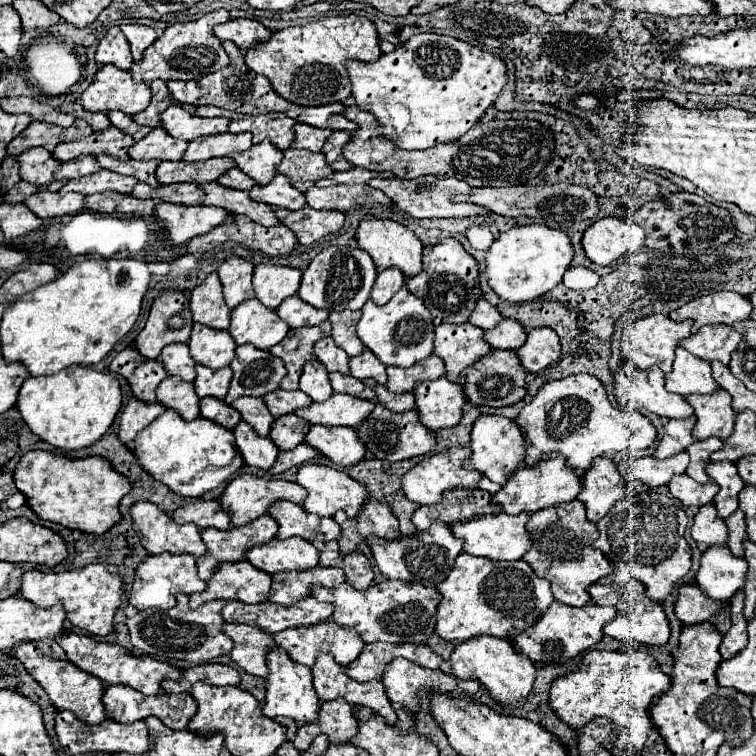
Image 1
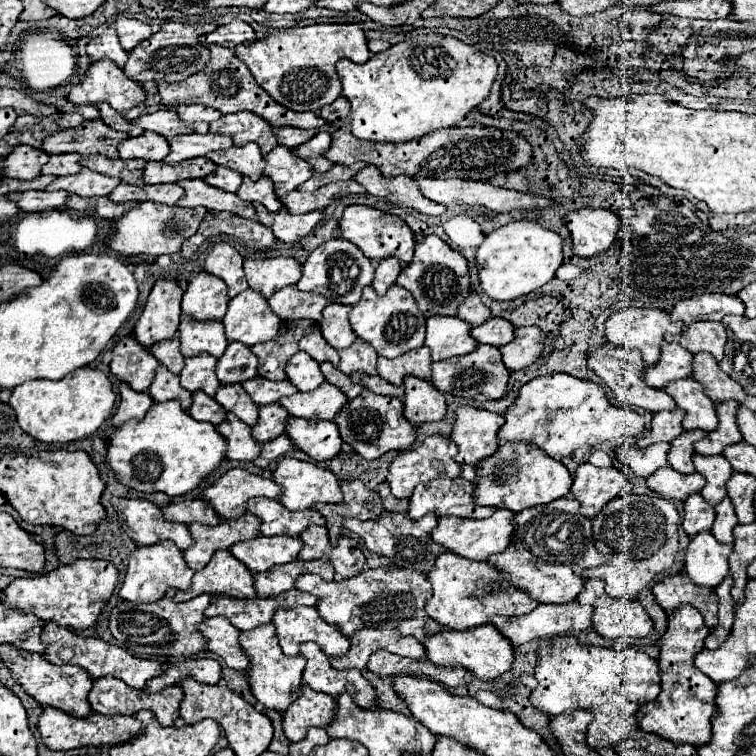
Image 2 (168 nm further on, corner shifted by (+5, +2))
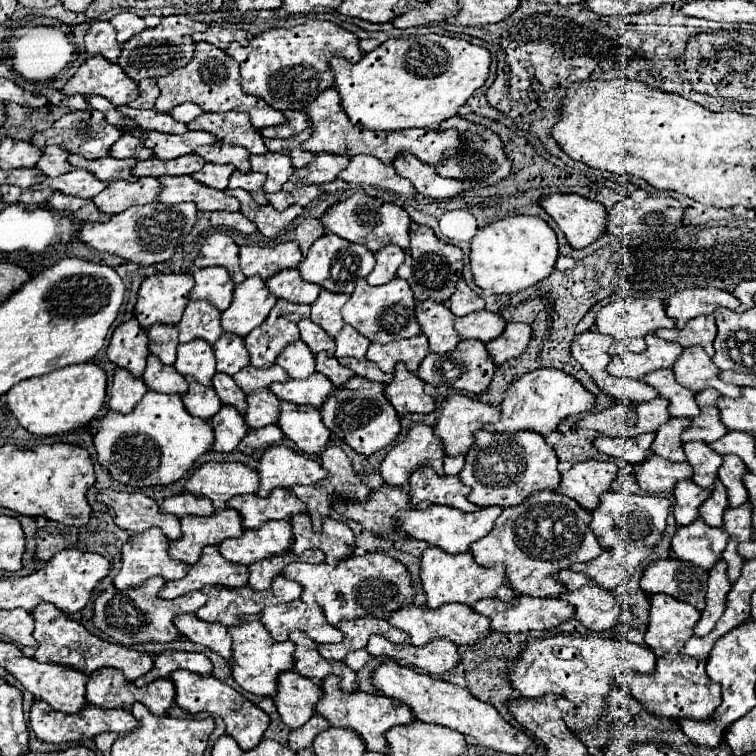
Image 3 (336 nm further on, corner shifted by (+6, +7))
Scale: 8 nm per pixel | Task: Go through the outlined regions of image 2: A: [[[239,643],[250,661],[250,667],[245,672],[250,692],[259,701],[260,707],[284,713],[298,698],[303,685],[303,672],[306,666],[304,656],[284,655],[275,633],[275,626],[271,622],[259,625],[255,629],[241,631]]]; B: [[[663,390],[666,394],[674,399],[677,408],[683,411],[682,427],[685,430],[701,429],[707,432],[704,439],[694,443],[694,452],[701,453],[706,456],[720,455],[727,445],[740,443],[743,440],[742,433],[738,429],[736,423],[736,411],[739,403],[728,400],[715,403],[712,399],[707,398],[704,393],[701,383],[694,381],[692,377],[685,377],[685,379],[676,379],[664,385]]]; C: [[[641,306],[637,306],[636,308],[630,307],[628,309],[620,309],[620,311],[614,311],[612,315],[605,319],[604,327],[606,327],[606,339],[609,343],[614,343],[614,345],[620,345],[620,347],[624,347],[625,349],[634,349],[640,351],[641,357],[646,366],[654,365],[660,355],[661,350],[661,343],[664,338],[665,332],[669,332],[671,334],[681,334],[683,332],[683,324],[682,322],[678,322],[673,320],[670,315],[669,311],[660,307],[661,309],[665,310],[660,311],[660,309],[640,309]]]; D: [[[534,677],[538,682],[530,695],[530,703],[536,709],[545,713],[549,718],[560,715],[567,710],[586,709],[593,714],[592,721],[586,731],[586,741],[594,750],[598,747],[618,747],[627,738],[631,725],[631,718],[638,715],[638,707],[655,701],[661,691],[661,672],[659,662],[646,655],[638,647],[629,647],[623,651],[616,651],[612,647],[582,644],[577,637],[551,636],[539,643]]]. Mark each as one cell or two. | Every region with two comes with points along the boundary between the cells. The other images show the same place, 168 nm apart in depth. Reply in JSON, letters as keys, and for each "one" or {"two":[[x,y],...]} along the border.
{"A":"one","B":{"two":[[715,404],[717,425],[707,432]]},"C":"one","D":"one"}

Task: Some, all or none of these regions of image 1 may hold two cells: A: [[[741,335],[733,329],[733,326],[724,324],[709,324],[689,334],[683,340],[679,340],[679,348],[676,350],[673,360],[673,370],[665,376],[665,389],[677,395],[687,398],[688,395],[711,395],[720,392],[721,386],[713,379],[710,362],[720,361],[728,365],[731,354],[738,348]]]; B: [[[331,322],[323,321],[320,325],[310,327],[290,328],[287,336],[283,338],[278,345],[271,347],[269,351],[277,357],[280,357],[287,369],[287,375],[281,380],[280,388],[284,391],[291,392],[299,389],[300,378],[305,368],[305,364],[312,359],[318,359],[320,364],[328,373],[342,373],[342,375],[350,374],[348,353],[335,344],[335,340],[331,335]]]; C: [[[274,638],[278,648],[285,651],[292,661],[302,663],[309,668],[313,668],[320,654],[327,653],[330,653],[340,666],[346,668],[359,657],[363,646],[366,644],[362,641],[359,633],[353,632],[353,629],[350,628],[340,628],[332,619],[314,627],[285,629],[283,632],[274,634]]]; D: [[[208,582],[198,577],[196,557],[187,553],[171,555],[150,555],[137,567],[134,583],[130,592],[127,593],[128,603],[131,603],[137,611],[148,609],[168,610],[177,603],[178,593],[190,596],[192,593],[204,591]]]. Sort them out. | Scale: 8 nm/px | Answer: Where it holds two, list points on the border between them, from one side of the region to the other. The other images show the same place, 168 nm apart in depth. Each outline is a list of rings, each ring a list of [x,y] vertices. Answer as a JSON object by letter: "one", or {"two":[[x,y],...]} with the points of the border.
{"A":{"two":[[680,347],[683,346],[692,354],[709,362]]},"B":{"two":[[329,336],[321,337],[314,343],[314,355],[316,357]]},"C":"one","D":"one"}

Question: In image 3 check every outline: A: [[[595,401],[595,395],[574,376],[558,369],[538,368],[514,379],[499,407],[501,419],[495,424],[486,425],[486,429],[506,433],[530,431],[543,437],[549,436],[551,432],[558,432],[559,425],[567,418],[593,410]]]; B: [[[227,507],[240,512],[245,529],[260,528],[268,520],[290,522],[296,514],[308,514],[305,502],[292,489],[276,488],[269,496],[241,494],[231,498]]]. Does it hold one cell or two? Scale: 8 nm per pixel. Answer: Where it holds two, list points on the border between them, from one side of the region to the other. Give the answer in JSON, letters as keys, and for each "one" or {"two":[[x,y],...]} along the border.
{"A":"one","B":"one"}

